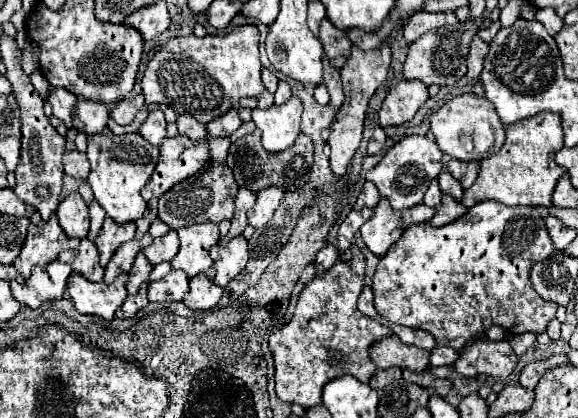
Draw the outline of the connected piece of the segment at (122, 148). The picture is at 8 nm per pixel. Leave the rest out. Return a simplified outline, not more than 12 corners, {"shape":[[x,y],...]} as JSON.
{"shape":[[140,134],[88,136],[90,184],[116,222],[142,218],[160,150]]}

